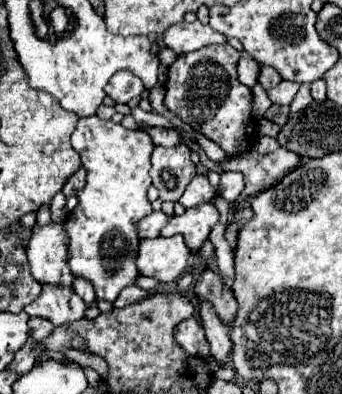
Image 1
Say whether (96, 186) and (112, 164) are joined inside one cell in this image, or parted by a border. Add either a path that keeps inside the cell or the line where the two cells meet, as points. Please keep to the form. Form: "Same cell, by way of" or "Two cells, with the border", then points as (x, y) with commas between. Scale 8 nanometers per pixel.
Same cell, by way of (107, 175)

